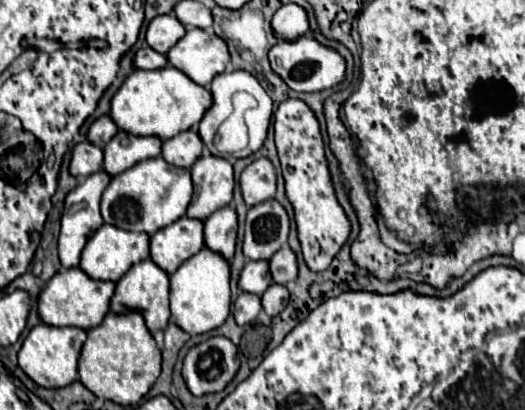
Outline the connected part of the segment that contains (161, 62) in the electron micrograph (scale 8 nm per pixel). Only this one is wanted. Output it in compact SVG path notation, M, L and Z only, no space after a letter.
M144 46L136 52L134 56L134 66L142 68L142 70L158 70L168 66L168 58L156 50L152 50L150 46Z

